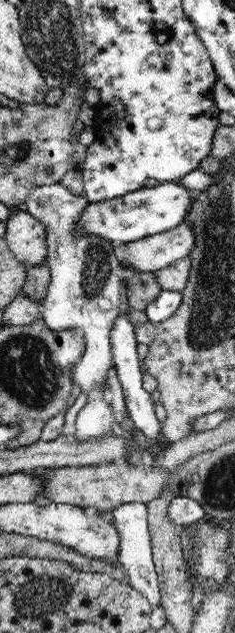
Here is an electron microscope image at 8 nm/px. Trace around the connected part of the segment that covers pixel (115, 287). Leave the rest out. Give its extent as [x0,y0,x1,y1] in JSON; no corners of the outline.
[23,182,122,441]

